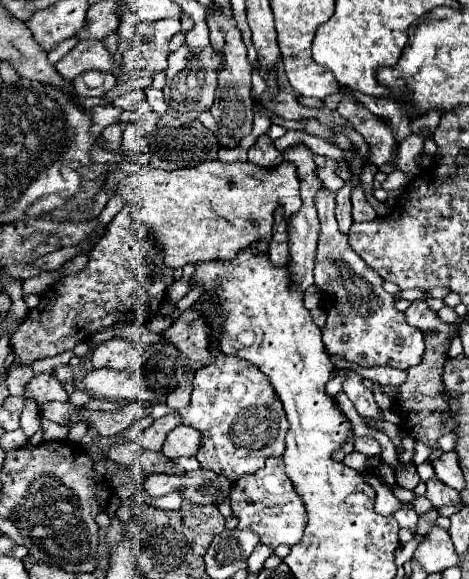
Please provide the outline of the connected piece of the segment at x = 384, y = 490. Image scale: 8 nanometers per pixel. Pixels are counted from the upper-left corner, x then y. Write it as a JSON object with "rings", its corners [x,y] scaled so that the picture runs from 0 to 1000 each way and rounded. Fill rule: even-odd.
{"rings":[[[774,817],[776,829],[802,848],[800,884],[817,891],[838,889],[857,870],[842,860],[832,843],[814,836],[797,819]]]}

